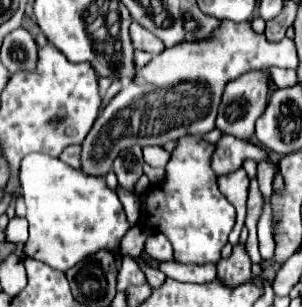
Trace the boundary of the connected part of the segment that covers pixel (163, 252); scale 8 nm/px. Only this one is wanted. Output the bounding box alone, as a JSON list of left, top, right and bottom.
[145,234,173,262]

